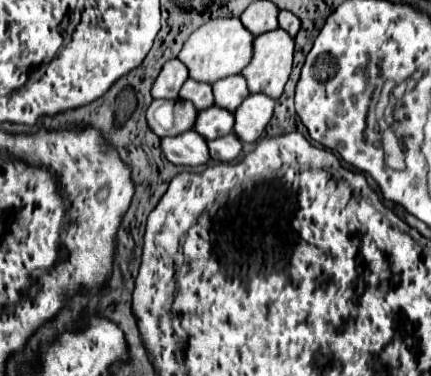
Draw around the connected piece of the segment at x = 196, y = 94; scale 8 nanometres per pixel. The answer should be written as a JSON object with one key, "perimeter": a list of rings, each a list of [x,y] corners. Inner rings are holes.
{"perimeter":[[[187,79],[179,91],[179,99],[187,99],[197,109],[205,109],[213,105],[213,91],[209,83],[195,83],[195,79]]]}

